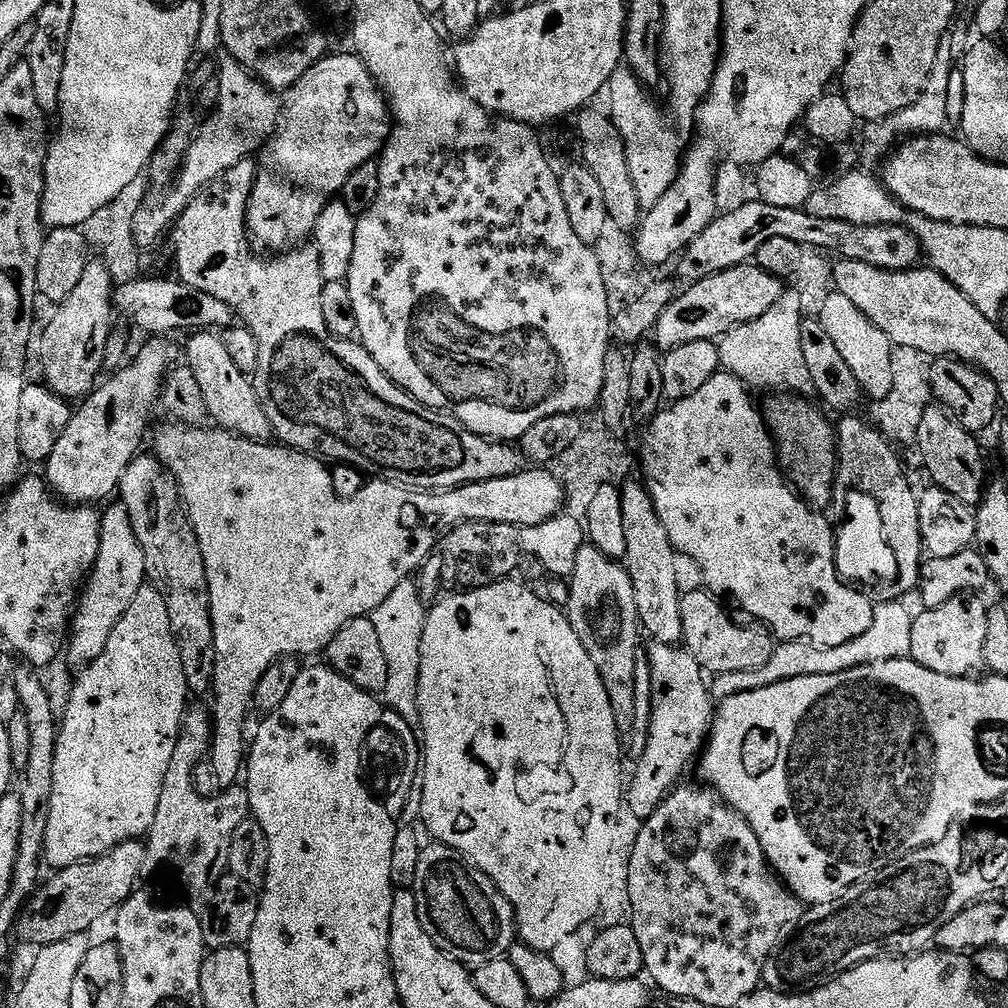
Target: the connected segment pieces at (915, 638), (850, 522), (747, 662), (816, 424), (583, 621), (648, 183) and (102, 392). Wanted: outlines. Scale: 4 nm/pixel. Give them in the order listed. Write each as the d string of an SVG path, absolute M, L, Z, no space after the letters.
M976 594L955 596L942 606L921 611L921 616L919 613L913 619L910 630L911 659L926 670L934 670L934 674L946 674L959 680L983 673L989 605L980 599Z
M856 481L846 482L842 485L843 491L848 492L844 496L844 525L839 525L836 532L836 568L840 571L840 579L861 589L867 590L872 584L892 584L892 568L896 568L896 556L891 542L888 539L887 529L879 516L883 505L880 505L879 497L874 495L872 490L861 489L861 483Z
M685 591L680 598L682 606L682 644L700 667L708 674L719 674L730 670L755 670L765 662L770 662L770 654L778 647L771 631L743 628L728 617L721 601L707 591Z
M776 390L765 396L768 397L765 398L764 404L762 400L762 415L764 417L765 424L768 425L769 432L772 433L772 441L774 441L776 444L776 459L780 461L781 469L783 469L783 471L786 473L787 479L790 481L792 487L796 489L797 493L799 493L803 499L807 500L809 504L813 506L824 506L820 504L830 503L832 500L832 488L835 489L837 487L836 474L838 471L838 432L834 427L834 424L831 424L831 422L828 421L827 414L829 415L829 413L825 411L825 409L821 407L819 403L816 403L817 405L811 404L811 402L808 401L808 398L805 398L800 394L793 394L788 390Z
M583 546L578 550L577 564L568 580L568 602L566 615L570 626L574 626L574 634L578 634L578 642L586 646L586 654L598 666L598 674L602 678L602 686L606 686L606 694L610 694L610 706L614 710L614 718L618 730L622 734L634 729L635 694L634 666L637 665L637 653L642 646L642 629L638 618L638 606L634 606L634 582L630 582L630 574L623 563L611 560L602 550L591 546Z
M628 66L614 70L606 89L606 97L612 103L610 115L614 126L618 126L618 134L622 134L626 158L630 162L630 178L634 178L634 190L638 190L638 202L644 210L653 208L658 198L670 190L682 163L680 140L668 125L667 118L660 113L659 106L648 97L648 92L649 89Z
M167 339L149 340L152 341L136 357L131 357L132 364L130 360L119 370L113 371L108 381L105 379L91 396L84 397L79 407L73 411L66 430L62 430L62 438L58 438L57 444L54 445L54 454L50 454L46 462L46 483L61 501L72 506L96 506L99 505L99 500L107 501L115 497L130 462L141 455L143 448L140 447L144 444L144 435L148 432L152 411L161 403L165 377L174 364L171 354L168 353L168 344L164 341Z

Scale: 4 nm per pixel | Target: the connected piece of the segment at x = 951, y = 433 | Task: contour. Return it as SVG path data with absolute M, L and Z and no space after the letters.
M930 406L922 414L922 422L916 431L915 447L920 447L920 456L932 475L931 483L937 488L954 494L962 502L979 505L985 491L984 452L973 433L962 427L959 420L943 406Z

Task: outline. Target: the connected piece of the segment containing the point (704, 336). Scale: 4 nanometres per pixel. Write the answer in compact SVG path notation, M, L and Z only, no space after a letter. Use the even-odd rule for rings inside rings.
M750 262L695 281L659 316L654 329L655 343L667 350L687 342L719 339L730 329L757 320L770 310L786 290L782 284L779 277Z

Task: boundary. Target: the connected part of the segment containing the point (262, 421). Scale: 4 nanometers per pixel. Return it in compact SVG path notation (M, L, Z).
M205 330L193 333L187 340L185 361L204 393L209 417L227 432L250 440L267 441L273 435L272 423L266 417L253 381L247 373L238 370L223 339L217 333Z

